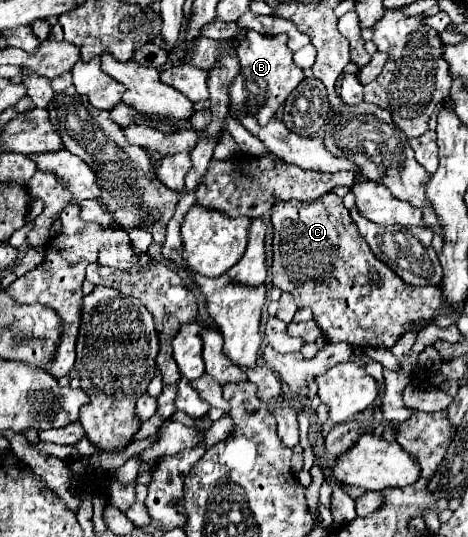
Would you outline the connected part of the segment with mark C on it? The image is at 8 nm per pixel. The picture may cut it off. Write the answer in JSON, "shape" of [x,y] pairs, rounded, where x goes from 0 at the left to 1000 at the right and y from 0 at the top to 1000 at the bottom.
{"shape":[[[707,358],[703,365],[682,365],[673,376],[643,384],[639,376],[596,376],[579,391],[579,413],[588,432],[579,495],[583,529],[605,544],[618,544],[639,574],[660,570],[669,577],[669,596],[682,603],[707,641],[741,637],[759,648],[840,648],[848,633],[882,611],[882,603],[895,618],[929,592],[942,540],[934,533],[874,533],[831,495],[810,488],[788,466],[784,451],[767,439],[763,421],[754,421],[754,410],[720,361]]]}

